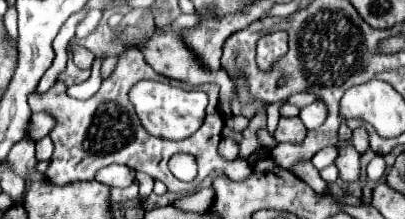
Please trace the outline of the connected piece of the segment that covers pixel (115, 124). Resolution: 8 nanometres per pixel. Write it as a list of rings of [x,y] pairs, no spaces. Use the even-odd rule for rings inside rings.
[[[127,47],[123,53],[119,53],[117,65],[113,69],[113,73],[103,79],[101,89],[87,101],[77,101],[73,97],[67,95],[67,85],[63,81],[55,81],[55,85],[47,91],[47,93],[31,93],[29,99],[29,107],[31,113],[49,113],[55,119],[55,127],[49,131],[49,137],[55,145],[53,157],[49,161],[49,167],[45,171],[45,177],[51,185],[69,185],[75,181],[91,181],[95,177],[95,173],[101,167],[107,167],[111,163],[119,163],[119,165],[127,165],[135,171],[147,173],[153,179],[159,179],[167,185],[169,191],[173,193],[187,193],[193,191],[207,175],[213,173],[225,173],[227,177],[241,181],[245,177],[249,177],[249,165],[247,161],[233,161],[233,167],[229,161],[225,161],[219,153],[217,153],[217,145],[221,141],[221,129],[223,129],[223,115],[219,111],[219,87],[217,85],[203,85],[201,91],[205,91],[209,95],[209,105],[207,105],[207,125],[201,125],[191,137],[183,139],[183,141],[165,141],[159,137],[149,135],[135,111],[133,105],[127,99],[127,91],[131,89],[131,85],[135,85],[139,79],[153,79],[153,81],[169,81],[169,83],[179,83],[173,79],[167,79],[159,73],[155,73],[143,59],[141,51],[137,47]],[[175,153],[191,153],[197,159],[197,167],[199,173],[191,183],[183,183],[177,177],[173,177],[173,173],[167,167],[167,161],[171,159],[171,155]]]

